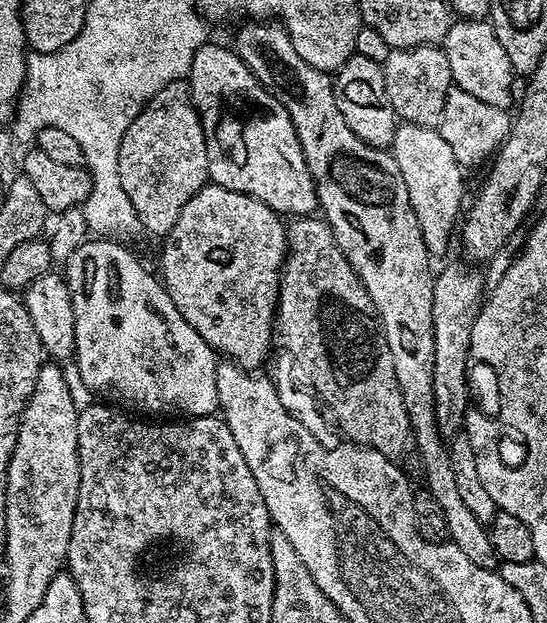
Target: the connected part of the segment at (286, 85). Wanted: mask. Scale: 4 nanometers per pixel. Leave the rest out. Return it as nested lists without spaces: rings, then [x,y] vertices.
[[[248,21],[244,28],[236,35],[236,43],[234,42],[234,50],[240,56],[240,60],[244,62],[250,69],[250,73],[254,73],[254,77],[258,77],[258,81],[263,87],[268,88],[281,105],[286,109],[286,113],[290,117],[290,121],[296,130],[298,141],[304,150],[306,157],[306,165],[312,174],[312,180],[316,183],[316,198],[318,200],[319,210],[322,212],[323,218],[326,220],[328,227],[334,233],[334,237],[338,241],[338,245],[342,249],[344,256],[350,261],[350,265],[354,269],[354,273],[358,273],[358,277],[362,281],[362,285],[366,285],[366,293],[370,293],[370,301],[376,310],[376,318],[380,320],[380,328],[384,331],[386,337],[386,345],[390,345],[390,357],[394,357],[394,377],[398,377],[398,389],[402,389],[402,401],[406,405],[406,413],[408,420],[412,426],[410,432],[411,442],[416,443],[416,449],[420,453],[420,461],[424,465],[424,477],[428,481],[426,490],[432,494],[434,501],[438,501],[438,505],[442,505],[442,513],[446,513],[446,521],[448,522],[448,538],[451,543],[458,545],[458,549],[462,549],[462,553],[466,553],[466,557],[470,557],[470,561],[474,561],[474,565],[479,567],[497,566],[496,550],[488,536],[488,529],[485,524],[478,521],[478,517],[474,517],[474,513],[470,513],[470,509],[462,501],[462,496],[458,494],[458,484],[454,481],[454,469],[452,468],[452,456],[450,454],[449,444],[446,442],[445,436],[442,434],[440,426],[436,423],[436,402],[434,401],[434,270],[432,271],[433,256],[428,250],[426,241],[422,237],[422,225],[418,225],[418,217],[414,217],[414,205],[410,205],[410,193],[406,193],[406,181],[402,181],[402,169],[398,169],[398,161],[392,156],[391,150],[382,147],[371,147],[366,141],[362,141],[362,137],[358,137],[354,133],[354,129],[350,129],[350,125],[346,125],[346,121],[342,121],[342,113],[336,104],[336,89],[333,80],[330,78],[329,72],[314,69],[314,65],[306,65],[306,61],[302,61],[302,57],[298,57],[294,45],[290,41],[287,29],[276,21]]]

